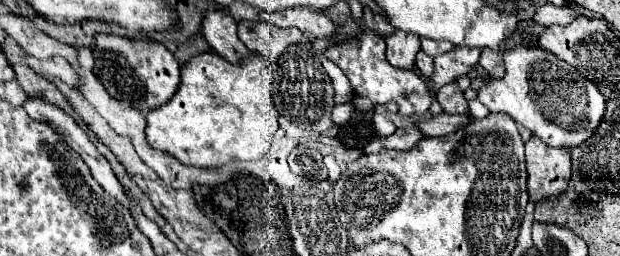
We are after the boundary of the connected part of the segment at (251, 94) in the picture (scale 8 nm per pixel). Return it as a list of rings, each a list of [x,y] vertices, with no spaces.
[[[215,52],[191,58],[183,66],[183,78],[181,78],[183,84],[179,86],[175,96],[167,104],[147,114],[147,128],[145,128],[147,142],[153,148],[177,158],[185,166],[195,166],[205,170],[221,168],[231,160],[259,160],[261,156],[267,154],[271,140],[279,130],[277,124],[279,112],[275,110],[271,96],[271,78],[273,78],[271,68],[267,68],[263,58],[259,58],[257,54],[247,56],[239,66],[231,66]]]

